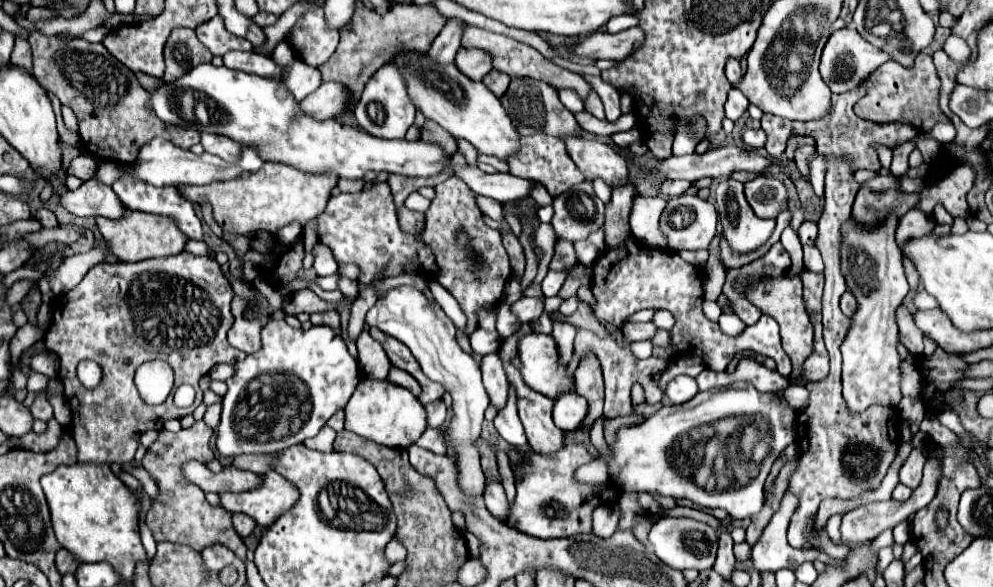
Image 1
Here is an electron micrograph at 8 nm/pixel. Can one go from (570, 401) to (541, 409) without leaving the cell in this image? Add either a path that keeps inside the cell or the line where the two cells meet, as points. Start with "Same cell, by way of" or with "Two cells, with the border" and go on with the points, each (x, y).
Two cells, with the border (555, 401), (552, 417), (554, 423), (561, 430), (564, 430), (564, 432)

